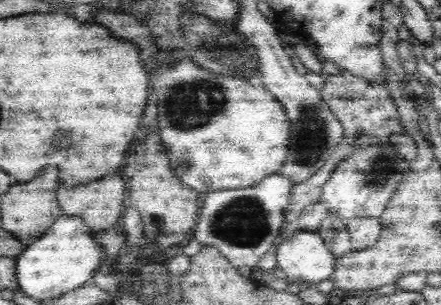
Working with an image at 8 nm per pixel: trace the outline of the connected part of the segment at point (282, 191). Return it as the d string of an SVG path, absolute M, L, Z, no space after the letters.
M278 173L250 189L214 191L203 195L191 238L196 238L203 246L215 247L234 267L248 265L253 269L268 249L280 240L278 235L284 225L284 213L294 185L292 180Z

